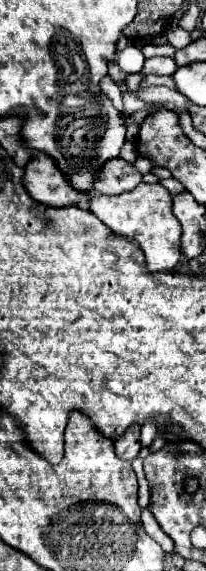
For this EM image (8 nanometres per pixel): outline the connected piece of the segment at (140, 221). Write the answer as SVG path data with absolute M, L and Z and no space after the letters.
M139 184L133 192L125 192L119 196L95 194L91 198L91 210L105 222L113 232L137 240L147 258L149 272L173 270L181 258L181 224L173 216L171 194L161 184Z

